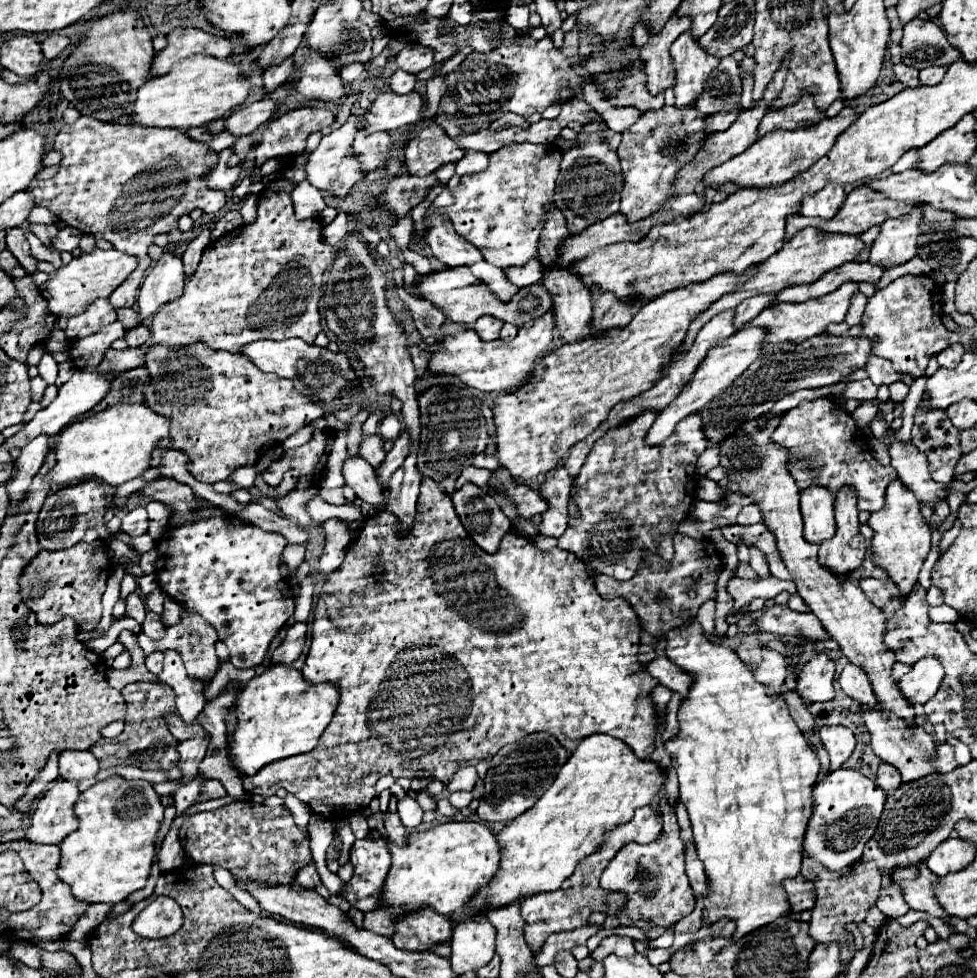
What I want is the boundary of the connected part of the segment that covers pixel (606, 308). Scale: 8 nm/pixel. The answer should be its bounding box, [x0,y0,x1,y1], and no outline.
[592,293,640,333]

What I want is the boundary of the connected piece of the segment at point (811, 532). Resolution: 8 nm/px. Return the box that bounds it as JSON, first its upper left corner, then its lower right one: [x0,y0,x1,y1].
[800,485,834,545]

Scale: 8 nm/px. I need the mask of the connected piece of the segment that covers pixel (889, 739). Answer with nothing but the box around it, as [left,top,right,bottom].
[862,711,936,783]

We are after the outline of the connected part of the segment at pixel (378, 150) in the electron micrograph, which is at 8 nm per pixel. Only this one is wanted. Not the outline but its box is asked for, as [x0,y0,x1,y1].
[352,131,390,173]

